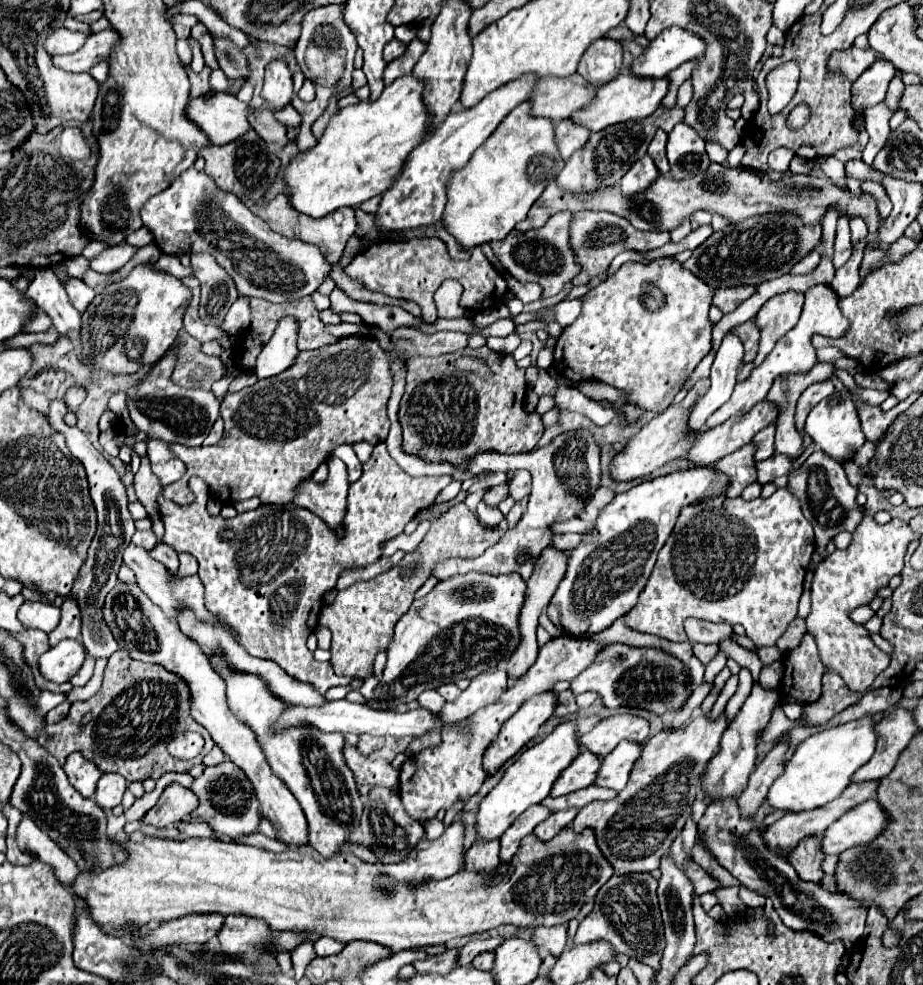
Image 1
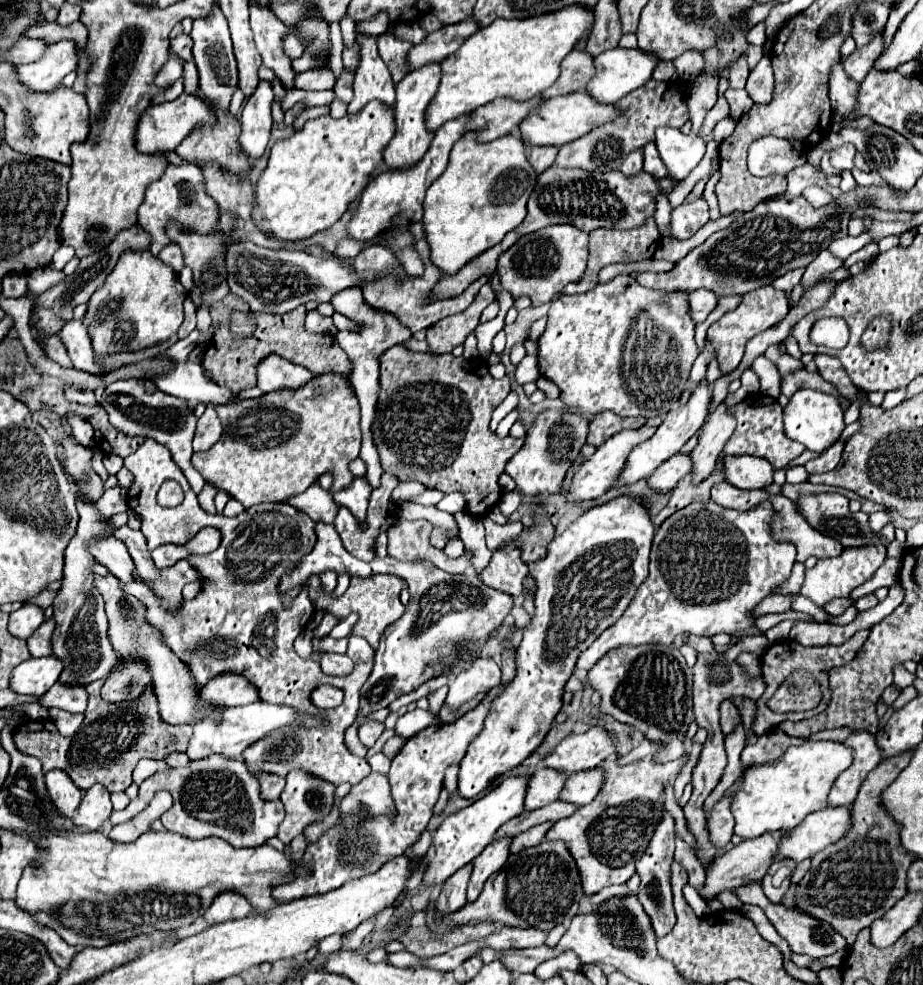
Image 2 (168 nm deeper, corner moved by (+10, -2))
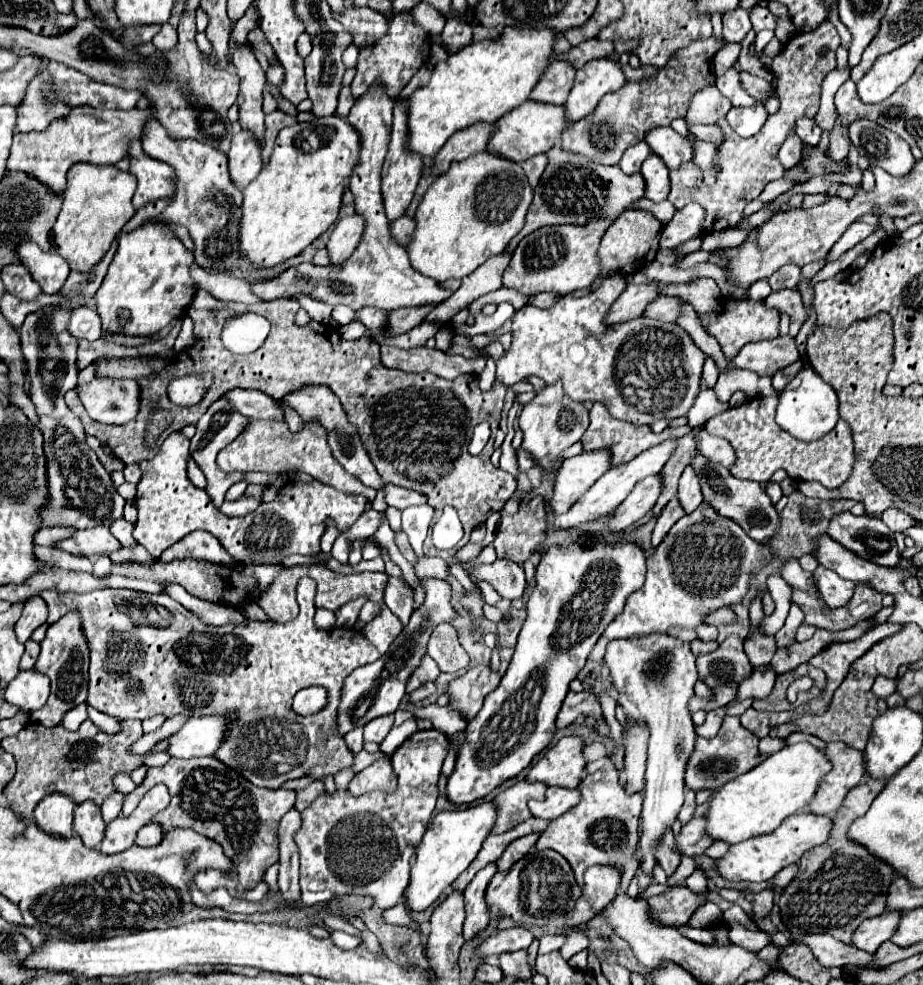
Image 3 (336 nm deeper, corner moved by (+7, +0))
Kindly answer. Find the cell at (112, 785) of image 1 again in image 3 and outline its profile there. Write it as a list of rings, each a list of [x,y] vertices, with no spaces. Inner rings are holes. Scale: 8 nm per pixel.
[[[86,800],[84,804],[76,806],[74,832],[82,838],[84,846],[98,848],[100,840],[104,838],[104,828],[106,828],[106,822],[102,820],[102,812],[100,808],[96,808],[96,804]]]

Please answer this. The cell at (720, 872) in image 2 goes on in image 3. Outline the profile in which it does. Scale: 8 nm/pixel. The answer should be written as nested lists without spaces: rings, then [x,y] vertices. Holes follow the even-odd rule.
[[[670,888],[646,900],[650,918],[662,926],[678,928],[690,920],[694,910],[706,902],[706,894],[696,896],[688,888]]]

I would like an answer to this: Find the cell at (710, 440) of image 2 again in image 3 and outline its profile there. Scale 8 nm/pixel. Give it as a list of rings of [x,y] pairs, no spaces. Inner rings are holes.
[[[686,466],[684,474],[680,476],[680,486],[678,486],[678,502],[684,508],[686,514],[694,512],[700,504],[702,504],[702,496],[700,496],[700,482],[696,472]]]

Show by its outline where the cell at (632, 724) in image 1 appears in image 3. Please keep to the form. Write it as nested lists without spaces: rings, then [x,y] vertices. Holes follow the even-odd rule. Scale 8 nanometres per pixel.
[[[564,736],[552,746],[536,766],[526,774],[528,782],[542,782],[546,786],[576,788],[586,776],[586,760],[582,756],[582,740],[578,736]]]

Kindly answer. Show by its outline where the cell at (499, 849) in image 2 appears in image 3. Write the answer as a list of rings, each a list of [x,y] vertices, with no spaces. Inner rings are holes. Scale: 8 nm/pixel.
[[[488,864],[488,868],[482,868],[472,878],[468,888],[464,890],[466,920],[464,920],[464,932],[462,934],[464,934],[466,942],[474,940],[490,924],[490,914],[488,914],[488,906],[484,900],[484,892],[486,892],[486,886],[494,874],[496,874],[496,864]]]

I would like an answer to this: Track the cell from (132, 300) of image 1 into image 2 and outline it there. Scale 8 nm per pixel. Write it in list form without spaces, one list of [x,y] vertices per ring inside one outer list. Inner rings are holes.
[[[149,250],[125,252],[105,286],[87,302],[83,326],[89,328],[95,356],[137,352],[169,340],[183,322],[185,296],[187,292],[171,266],[149,254]]]

